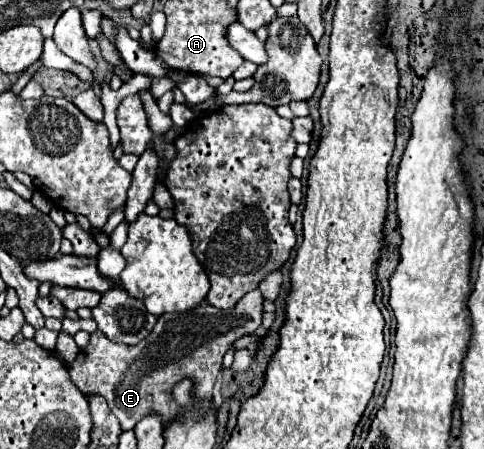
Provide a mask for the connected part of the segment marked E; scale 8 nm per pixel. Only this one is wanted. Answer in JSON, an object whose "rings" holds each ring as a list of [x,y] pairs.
{"rings":[[[255,289],[249,291],[229,313],[213,309],[205,301],[189,313],[165,313],[155,323],[153,333],[135,347],[113,343],[101,331],[95,331],[91,333],[89,345],[77,353],[75,361],[69,363],[67,369],[83,395],[105,397],[123,431],[135,429],[137,421],[149,413],[161,415],[163,427],[167,427],[179,411],[179,403],[173,401],[173,387],[181,379],[193,381],[193,405],[203,409],[209,407],[223,355],[239,337],[261,329],[263,301],[263,293]]]}

